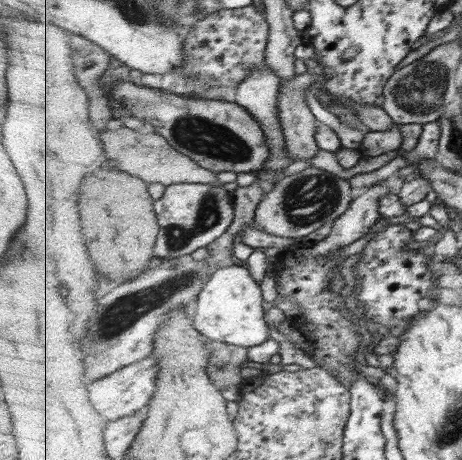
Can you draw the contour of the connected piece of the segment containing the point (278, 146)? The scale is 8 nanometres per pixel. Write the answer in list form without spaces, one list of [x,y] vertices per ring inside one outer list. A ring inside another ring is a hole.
[[[264,64],[264,66],[254,66],[254,68],[252,68],[252,73],[245,79],[245,81],[243,81],[243,83],[239,84],[232,96],[232,99],[235,102],[238,102],[248,111],[251,111],[251,114],[262,124],[263,130],[268,138],[271,156],[268,158],[268,163],[263,168],[262,174],[264,173],[264,170],[265,172],[266,170],[269,170],[269,174],[272,178],[270,178],[269,181],[258,179],[266,194],[269,191],[274,190],[276,184],[280,180],[279,175],[281,174],[281,171],[283,168],[287,168],[293,161],[290,157],[290,151],[286,150],[286,134],[282,127],[281,118],[278,117],[278,98],[281,89],[280,76],[274,73],[273,67]]]

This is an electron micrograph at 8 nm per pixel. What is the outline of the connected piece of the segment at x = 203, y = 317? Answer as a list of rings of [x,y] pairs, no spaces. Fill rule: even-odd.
[[[235,261],[222,265],[211,276],[198,296],[193,321],[195,328],[210,341],[226,342],[248,349],[270,339],[261,286],[255,282],[245,264]]]

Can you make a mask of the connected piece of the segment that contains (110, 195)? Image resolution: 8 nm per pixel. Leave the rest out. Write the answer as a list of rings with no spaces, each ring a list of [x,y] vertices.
[[[107,165],[94,176],[83,179],[83,223],[89,234],[88,251],[95,262],[97,275],[112,282],[125,284],[135,281],[155,257],[160,224],[156,214],[156,200],[149,194],[149,186],[141,177],[125,171],[116,171]]]

